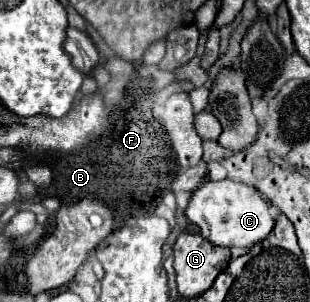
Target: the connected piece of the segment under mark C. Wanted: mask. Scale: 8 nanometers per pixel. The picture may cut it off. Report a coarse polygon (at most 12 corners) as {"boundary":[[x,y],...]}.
{"boundary":[[208,180],[186,216],[216,246],[252,248],[276,220],[262,194]]}

